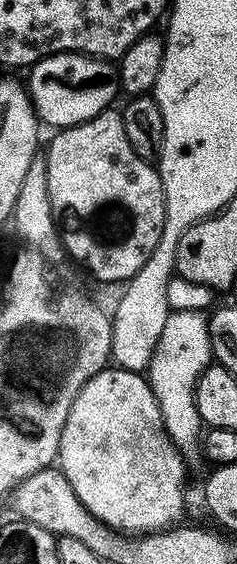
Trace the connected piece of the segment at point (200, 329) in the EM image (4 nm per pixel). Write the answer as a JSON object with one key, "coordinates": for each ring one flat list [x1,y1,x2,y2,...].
{"coordinates":[[172,309,165,320,165,328,161,328,161,340,157,340,151,365,145,371,151,391,161,408,163,429,171,437,175,447,187,456,193,452,195,454,201,443,201,423,195,403,195,385,199,375,213,362,208,321,208,315,197,310]]}

